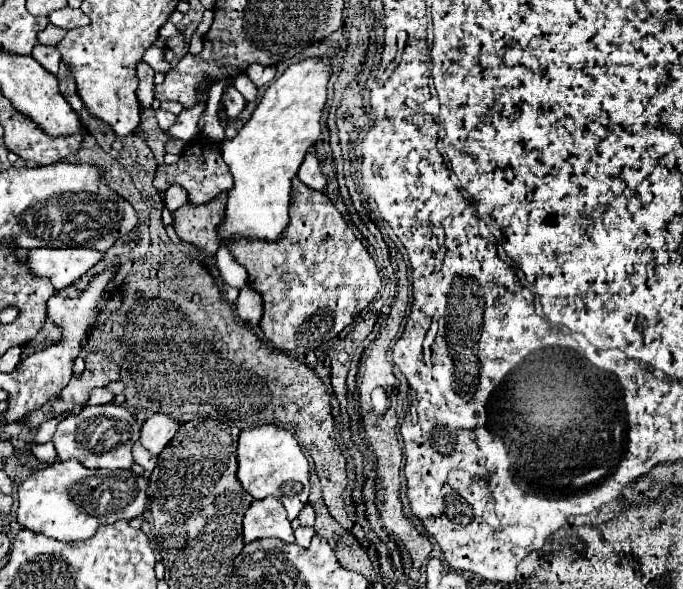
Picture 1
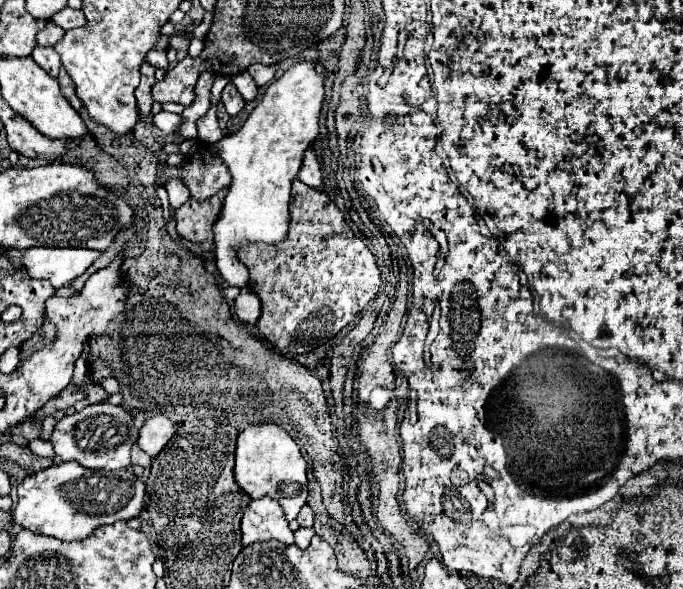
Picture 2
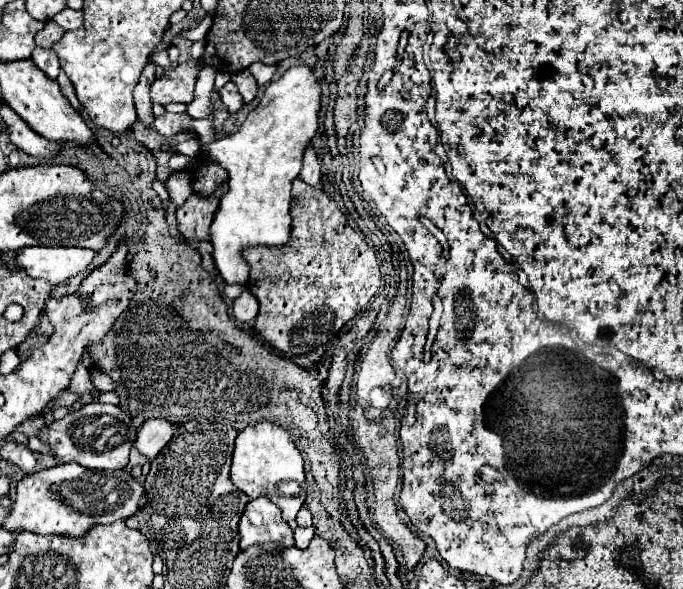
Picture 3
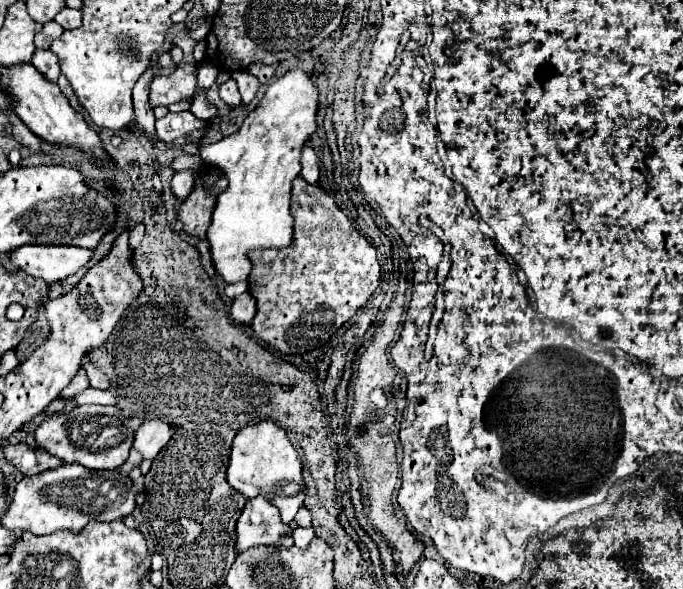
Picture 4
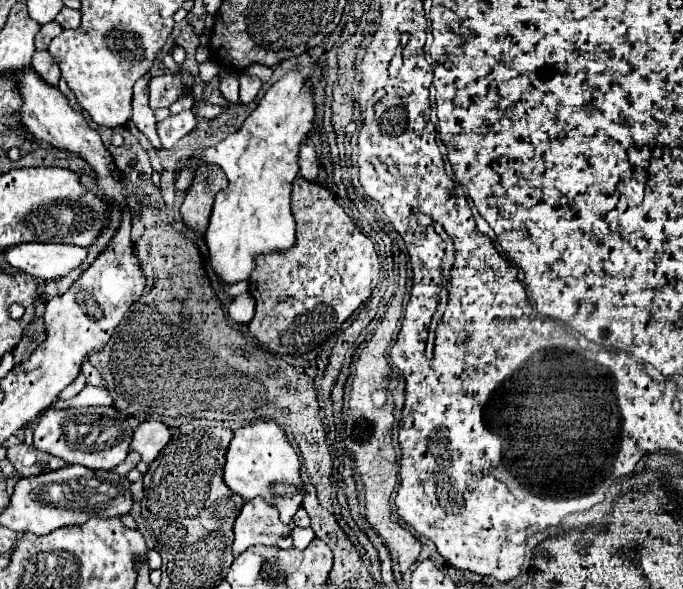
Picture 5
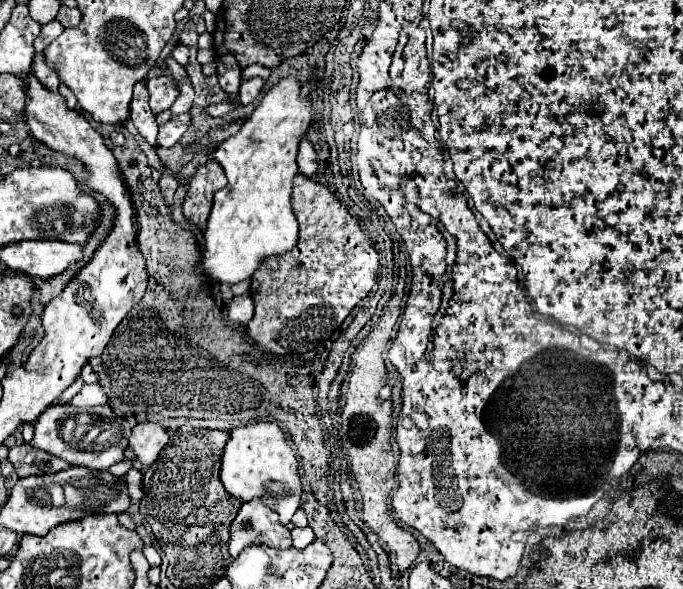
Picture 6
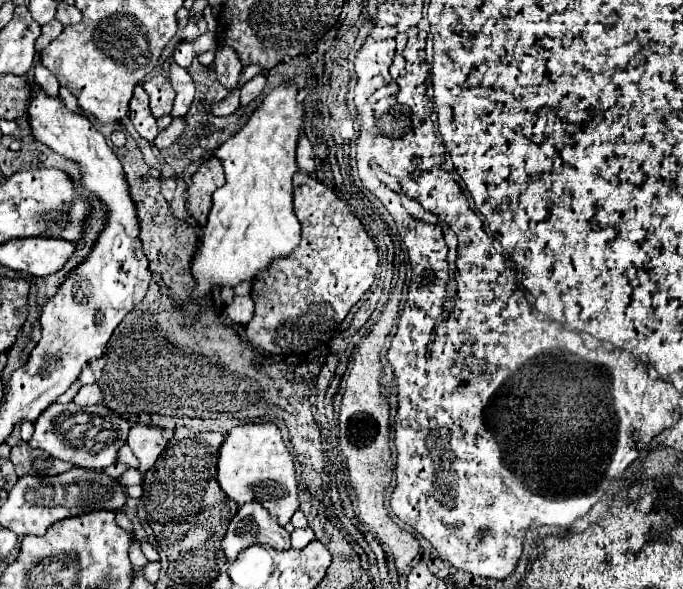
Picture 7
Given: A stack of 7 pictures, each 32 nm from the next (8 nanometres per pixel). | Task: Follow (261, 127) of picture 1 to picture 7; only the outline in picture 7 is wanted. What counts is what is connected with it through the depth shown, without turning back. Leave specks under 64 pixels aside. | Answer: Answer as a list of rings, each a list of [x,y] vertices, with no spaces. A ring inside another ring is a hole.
[[[280,86],[274,88],[260,108],[250,116],[250,120],[238,130],[234,136],[230,136],[214,154],[222,160],[224,172],[226,172],[226,184],[218,188],[212,196],[212,210],[208,216],[208,224],[204,230],[204,236],[196,248],[194,260],[192,260],[192,278],[196,286],[192,288],[192,294],[188,294],[188,300],[176,308],[182,316],[188,316],[192,320],[200,318],[200,300],[210,296],[216,288],[224,286],[238,286],[244,280],[252,280],[256,272],[262,272],[264,268],[270,268],[274,260],[280,260],[282,256],[290,256],[294,248],[302,240],[302,224],[294,214],[292,204],[292,176],[298,170],[296,168],[296,142],[302,132],[302,114],[304,104],[298,100],[298,92],[292,86]]]

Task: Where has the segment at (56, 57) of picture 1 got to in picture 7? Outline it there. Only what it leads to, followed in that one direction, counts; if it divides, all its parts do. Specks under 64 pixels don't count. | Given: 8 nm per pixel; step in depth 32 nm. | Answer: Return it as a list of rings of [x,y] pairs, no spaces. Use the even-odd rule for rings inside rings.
[[[40,62],[36,64],[34,72],[36,72],[36,84],[38,84],[38,88],[40,88],[44,94],[56,98],[56,96],[58,96],[58,88],[60,88],[56,76],[54,76],[48,68],[44,68]]]

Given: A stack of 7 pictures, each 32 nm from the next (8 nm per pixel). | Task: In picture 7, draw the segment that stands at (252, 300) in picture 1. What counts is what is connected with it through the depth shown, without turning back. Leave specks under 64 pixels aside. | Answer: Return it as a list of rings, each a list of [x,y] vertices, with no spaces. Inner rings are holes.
[[[234,296],[234,300],[228,304],[226,308],[228,316],[232,322],[236,324],[248,324],[250,318],[252,318],[252,312],[254,312],[254,302],[250,296],[246,298],[240,298],[240,296]]]

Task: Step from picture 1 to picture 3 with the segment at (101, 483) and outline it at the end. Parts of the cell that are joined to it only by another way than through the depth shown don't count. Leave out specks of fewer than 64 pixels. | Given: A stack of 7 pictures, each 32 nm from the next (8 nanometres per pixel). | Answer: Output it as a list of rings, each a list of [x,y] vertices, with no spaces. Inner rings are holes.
[[[76,462],[58,464],[54,468],[24,476],[16,488],[16,500],[12,502],[8,516],[4,520],[4,528],[14,530],[28,530],[34,534],[68,534],[68,536],[82,536],[92,524],[112,524],[114,520],[126,520],[138,510],[138,500],[144,494],[144,488],[138,480],[124,470],[88,470]]]

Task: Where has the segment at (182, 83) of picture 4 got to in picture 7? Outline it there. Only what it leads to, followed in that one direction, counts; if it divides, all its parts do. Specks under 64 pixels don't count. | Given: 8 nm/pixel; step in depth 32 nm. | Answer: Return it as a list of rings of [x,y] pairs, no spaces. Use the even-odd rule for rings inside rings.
[[[156,76],[142,84],[146,88],[146,94],[150,96],[150,110],[154,118],[162,118],[170,114],[172,102],[174,102],[174,90],[170,86],[170,80],[164,76]]]

